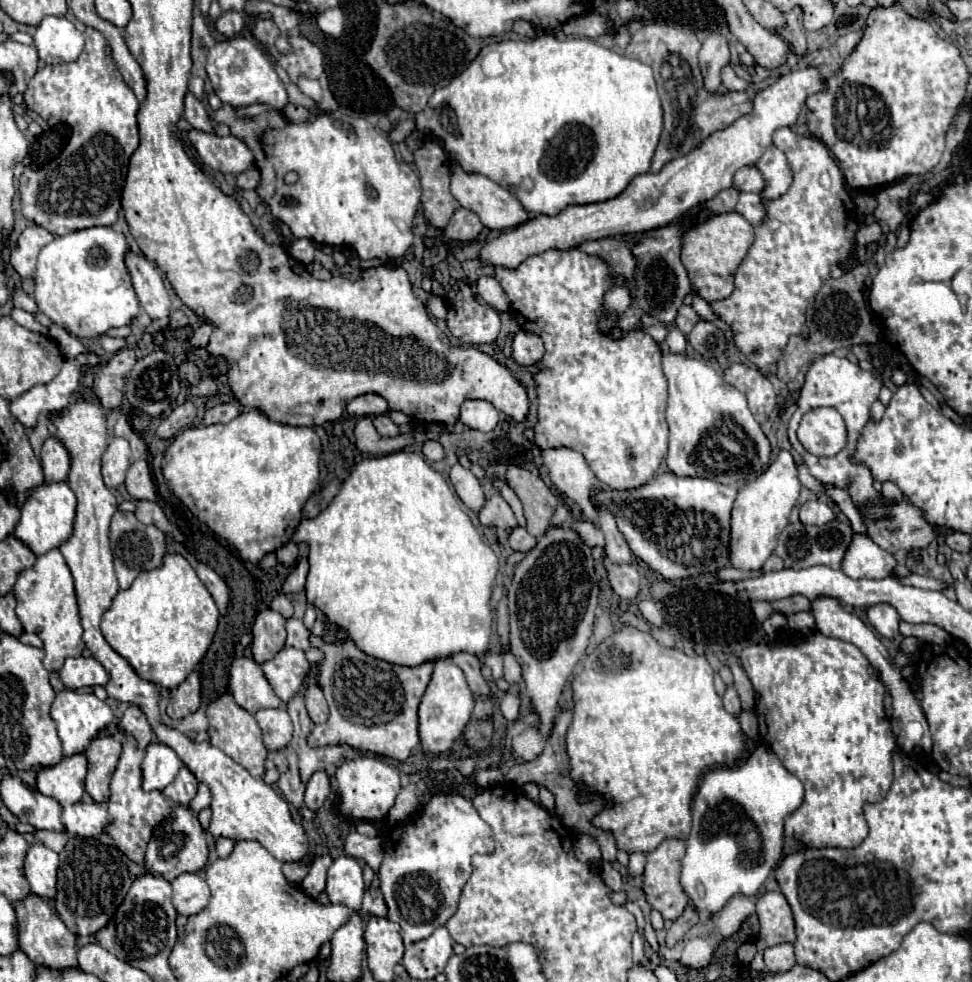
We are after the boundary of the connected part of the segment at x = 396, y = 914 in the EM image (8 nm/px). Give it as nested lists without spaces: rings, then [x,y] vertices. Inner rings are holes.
[[[438,778],[428,782],[428,790],[432,798],[414,822],[394,826],[384,838],[380,890],[388,906],[388,918],[400,924],[406,944],[428,938],[448,922],[472,874],[472,856],[492,854],[496,848],[492,828],[478,816],[470,798],[460,792],[448,792]]]

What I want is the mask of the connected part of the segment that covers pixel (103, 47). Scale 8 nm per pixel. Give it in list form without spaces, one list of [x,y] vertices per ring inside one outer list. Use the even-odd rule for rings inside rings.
[[[86,28],[84,38],[86,46],[78,60],[40,68],[30,80],[30,86],[24,94],[28,108],[34,110],[38,116],[48,122],[68,122],[72,126],[70,142],[66,150],[52,160],[50,170],[30,170],[30,166],[24,166],[24,172],[20,176],[20,206],[24,218],[38,226],[44,226],[54,236],[64,236],[92,226],[112,226],[118,220],[128,162],[138,148],[138,100],[116,70],[104,36],[92,28]]]

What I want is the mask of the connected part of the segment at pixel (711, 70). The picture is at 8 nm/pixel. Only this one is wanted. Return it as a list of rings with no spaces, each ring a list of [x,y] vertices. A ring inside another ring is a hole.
[[[712,32],[710,38],[702,42],[698,52],[698,62],[704,76],[704,86],[712,92],[720,90],[720,70],[730,62],[728,40],[720,32]]]

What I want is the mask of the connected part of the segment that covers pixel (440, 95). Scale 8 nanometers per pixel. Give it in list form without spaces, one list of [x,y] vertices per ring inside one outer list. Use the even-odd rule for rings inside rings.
[[[540,32],[534,40],[504,40],[498,44],[490,44],[486,46],[476,60],[460,74],[456,76],[448,86],[436,90],[430,100],[428,100],[428,108],[424,112],[418,112],[414,116],[416,122],[416,130],[422,134],[430,134],[438,140],[444,142],[444,150],[450,152],[454,156],[454,160],[468,170],[470,174],[484,174],[486,178],[494,180],[496,184],[508,188],[510,192],[514,192],[518,196],[518,200],[524,204],[526,210],[530,210],[532,214],[546,214],[546,216],[556,216],[558,212],[562,212],[566,206],[574,206],[574,204],[592,204],[592,202],[606,202],[610,198],[616,198],[634,176],[646,174],[650,170],[650,162],[654,156],[654,150],[658,146],[658,138],[662,132],[662,106],[660,106],[660,98],[658,98],[658,90],[656,90],[656,82],[652,76],[652,68],[648,64],[642,64],[640,60],[632,60],[626,58],[614,50],[608,50],[604,46],[600,46],[598,42],[590,40],[590,38],[566,38],[566,40],[558,40],[552,32]],[[490,50],[498,50],[504,62],[504,74],[490,78],[482,72],[482,58],[490,52]],[[530,178],[532,180],[532,190],[524,190],[522,182]]]

